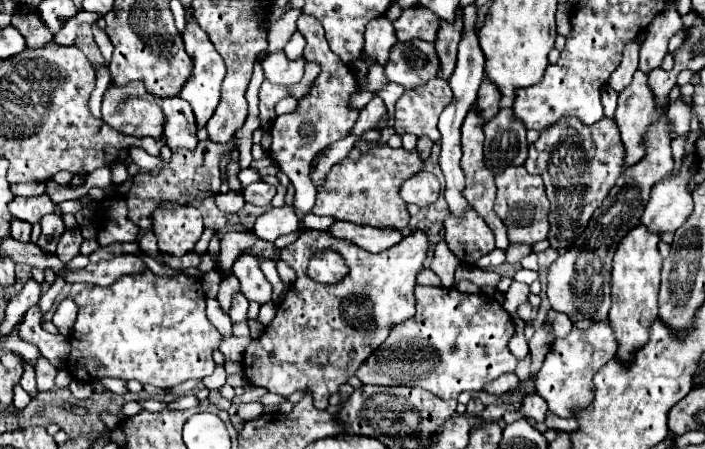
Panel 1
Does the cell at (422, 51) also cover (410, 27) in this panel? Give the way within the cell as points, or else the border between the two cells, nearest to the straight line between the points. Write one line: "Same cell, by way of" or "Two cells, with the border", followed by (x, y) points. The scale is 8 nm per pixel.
Two cells, with the border (397, 41), (406, 43), (420, 39), (426, 42), (435, 43)

